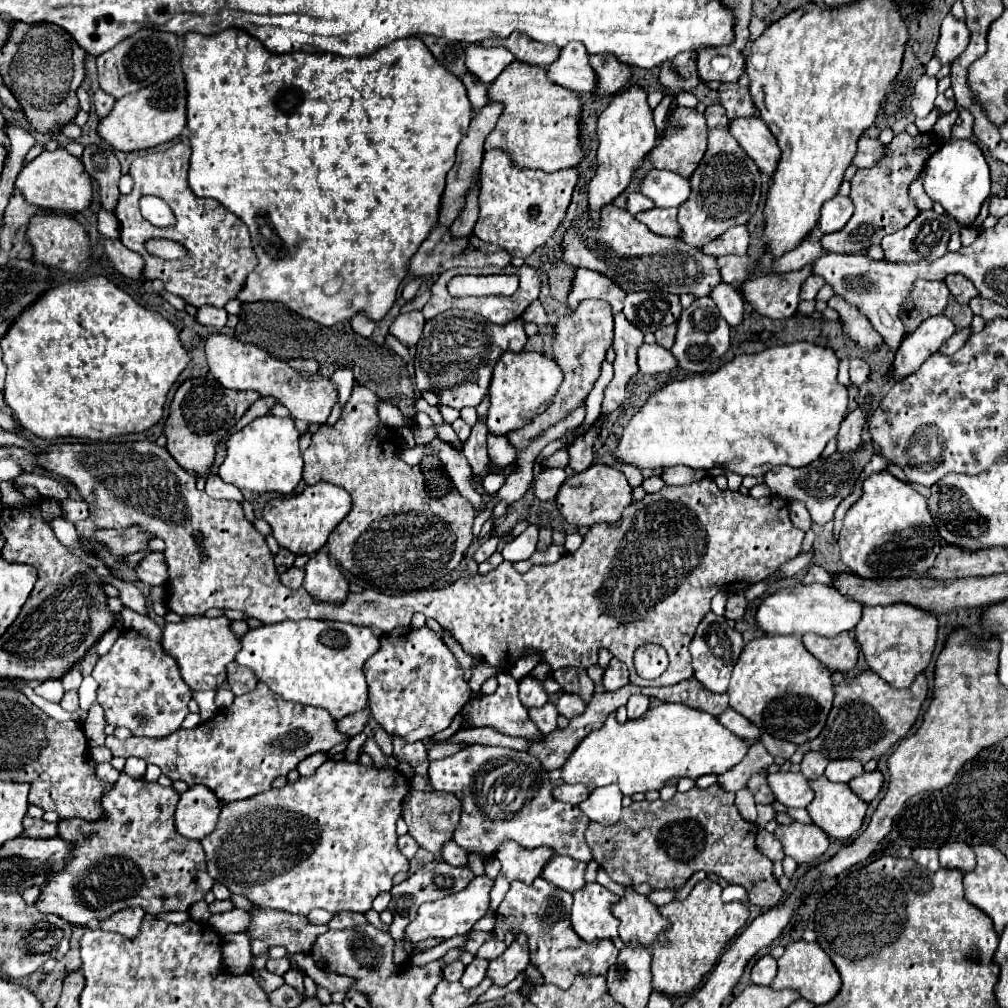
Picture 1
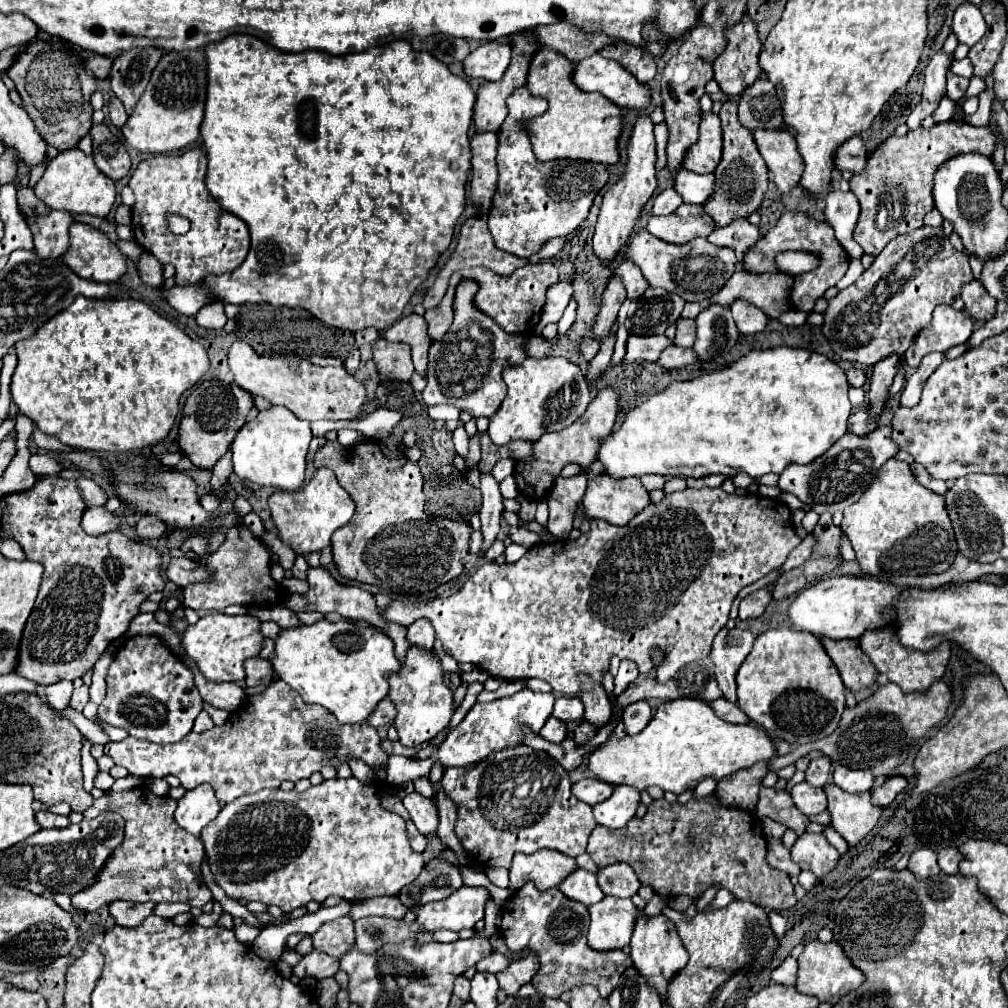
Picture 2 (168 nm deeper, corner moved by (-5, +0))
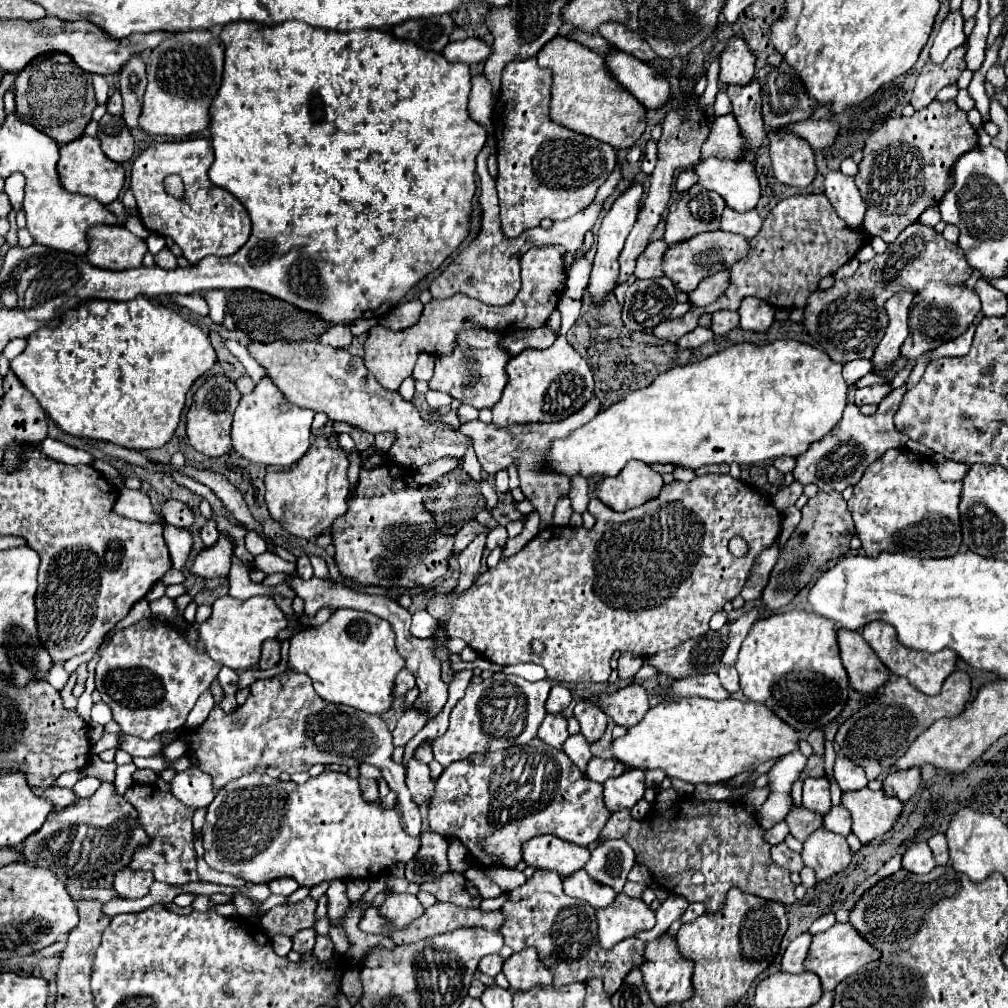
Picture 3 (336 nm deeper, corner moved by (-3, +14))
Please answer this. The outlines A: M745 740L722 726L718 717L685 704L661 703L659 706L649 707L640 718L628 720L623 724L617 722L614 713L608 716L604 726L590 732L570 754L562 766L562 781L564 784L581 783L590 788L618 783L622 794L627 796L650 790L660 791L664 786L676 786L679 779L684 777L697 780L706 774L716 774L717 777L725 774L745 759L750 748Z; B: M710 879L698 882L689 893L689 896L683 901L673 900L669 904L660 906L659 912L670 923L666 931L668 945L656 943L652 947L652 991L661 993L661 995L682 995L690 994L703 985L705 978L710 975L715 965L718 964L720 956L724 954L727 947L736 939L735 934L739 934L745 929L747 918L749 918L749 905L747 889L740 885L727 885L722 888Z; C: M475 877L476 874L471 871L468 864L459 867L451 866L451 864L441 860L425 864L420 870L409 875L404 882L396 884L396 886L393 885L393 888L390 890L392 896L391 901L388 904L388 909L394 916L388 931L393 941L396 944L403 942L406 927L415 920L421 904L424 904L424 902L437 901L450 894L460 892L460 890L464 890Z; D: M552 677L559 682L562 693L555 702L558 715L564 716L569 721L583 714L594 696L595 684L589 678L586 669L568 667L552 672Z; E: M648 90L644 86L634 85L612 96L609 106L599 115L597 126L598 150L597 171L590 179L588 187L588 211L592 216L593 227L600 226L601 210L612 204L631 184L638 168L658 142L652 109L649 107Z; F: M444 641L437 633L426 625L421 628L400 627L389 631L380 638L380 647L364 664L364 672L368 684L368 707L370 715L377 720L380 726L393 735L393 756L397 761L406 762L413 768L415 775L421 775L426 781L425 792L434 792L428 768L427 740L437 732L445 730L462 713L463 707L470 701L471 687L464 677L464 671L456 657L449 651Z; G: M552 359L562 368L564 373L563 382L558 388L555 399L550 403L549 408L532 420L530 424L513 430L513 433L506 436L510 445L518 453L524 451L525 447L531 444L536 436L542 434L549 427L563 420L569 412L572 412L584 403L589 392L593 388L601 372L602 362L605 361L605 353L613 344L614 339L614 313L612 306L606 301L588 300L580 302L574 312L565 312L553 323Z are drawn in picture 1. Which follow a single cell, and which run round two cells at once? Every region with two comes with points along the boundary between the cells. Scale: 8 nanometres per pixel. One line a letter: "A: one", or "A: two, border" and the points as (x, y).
A: one
B: two, border (722, 888), (720, 897), (724, 902), (737, 900), (747, 903)
C: one
D: two, border (562, 692), (577, 693), (587, 703)
E: one
F: two, border (394, 737), (399, 736), (411, 742), (418, 740), (426, 742)
G: one

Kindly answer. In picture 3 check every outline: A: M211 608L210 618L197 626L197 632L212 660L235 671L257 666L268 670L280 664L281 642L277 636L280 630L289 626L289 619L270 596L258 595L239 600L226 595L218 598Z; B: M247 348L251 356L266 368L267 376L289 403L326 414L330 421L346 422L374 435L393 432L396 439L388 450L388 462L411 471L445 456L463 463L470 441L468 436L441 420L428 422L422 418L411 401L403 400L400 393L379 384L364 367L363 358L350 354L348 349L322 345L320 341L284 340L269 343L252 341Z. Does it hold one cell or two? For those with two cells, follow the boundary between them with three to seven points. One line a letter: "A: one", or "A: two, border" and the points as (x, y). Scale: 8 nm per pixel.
A: two, border (276, 638), (268, 638), (263, 643), (258, 665)
B: one

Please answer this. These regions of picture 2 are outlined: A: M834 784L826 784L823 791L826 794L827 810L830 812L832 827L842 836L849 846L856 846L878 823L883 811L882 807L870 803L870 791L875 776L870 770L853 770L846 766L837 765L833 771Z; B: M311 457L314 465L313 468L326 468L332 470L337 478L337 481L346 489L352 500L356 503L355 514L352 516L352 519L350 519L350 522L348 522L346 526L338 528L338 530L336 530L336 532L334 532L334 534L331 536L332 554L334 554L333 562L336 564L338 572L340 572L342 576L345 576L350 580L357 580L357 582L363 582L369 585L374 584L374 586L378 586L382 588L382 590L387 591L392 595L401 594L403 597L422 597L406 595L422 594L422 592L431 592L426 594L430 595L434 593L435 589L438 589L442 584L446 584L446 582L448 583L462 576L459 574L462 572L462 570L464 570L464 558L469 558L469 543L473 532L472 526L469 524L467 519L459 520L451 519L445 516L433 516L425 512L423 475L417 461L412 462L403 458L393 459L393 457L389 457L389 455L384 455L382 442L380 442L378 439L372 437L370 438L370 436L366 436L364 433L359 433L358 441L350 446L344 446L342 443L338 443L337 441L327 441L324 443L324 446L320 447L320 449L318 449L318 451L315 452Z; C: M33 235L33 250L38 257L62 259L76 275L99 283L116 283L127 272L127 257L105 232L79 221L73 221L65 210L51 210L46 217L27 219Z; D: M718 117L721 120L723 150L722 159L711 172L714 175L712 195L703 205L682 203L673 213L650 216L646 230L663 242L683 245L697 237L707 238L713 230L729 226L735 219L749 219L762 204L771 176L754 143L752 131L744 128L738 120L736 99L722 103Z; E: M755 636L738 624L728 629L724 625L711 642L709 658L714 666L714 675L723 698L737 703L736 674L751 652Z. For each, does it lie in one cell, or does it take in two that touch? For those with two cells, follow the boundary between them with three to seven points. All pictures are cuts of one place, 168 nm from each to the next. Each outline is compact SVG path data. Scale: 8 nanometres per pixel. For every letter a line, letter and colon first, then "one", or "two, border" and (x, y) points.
A: two, border (834, 784), (846, 791), (868, 791)
B: one
C: two, border (73, 221), (67, 230), (68, 244), (60, 256), (61, 258)
D: two, border (702, 205), (703, 211), (713, 222), (715, 228)
E: one

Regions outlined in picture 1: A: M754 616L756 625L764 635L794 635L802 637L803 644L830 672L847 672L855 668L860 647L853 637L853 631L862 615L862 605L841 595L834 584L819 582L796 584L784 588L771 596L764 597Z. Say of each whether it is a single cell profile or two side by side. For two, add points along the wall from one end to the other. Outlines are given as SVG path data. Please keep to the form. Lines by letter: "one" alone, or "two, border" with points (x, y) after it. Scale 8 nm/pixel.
A: two, border (851, 633), (845, 631), (832, 637), (824, 637), (808, 632), (802, 637)

